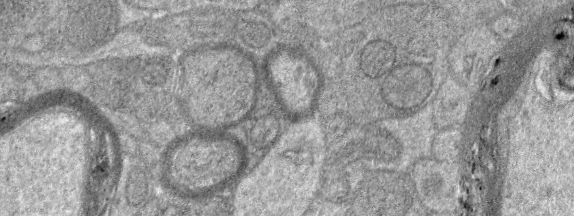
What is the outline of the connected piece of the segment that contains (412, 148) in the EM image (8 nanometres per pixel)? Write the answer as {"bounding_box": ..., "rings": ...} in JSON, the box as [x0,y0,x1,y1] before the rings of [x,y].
{"bounding_box":[361,102,438,175],"rings":[[[432,102],[407,117],[386,118],[374,125],[392,135],[400,143],[401,153],[391,161],[362,156],[361,162],[368,171],[394,171],[412,175],[416,161],[433,157],[432,143],[438,129],[434,123]]]}

